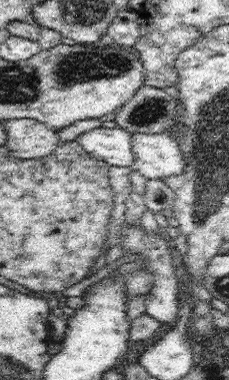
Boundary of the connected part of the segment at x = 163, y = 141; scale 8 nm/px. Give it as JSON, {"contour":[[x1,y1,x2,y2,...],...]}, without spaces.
{"contour":[[169,132,161,134,134,133,133,150,136,156,131,169,147,180,180,176,187,166,178,139]]}

